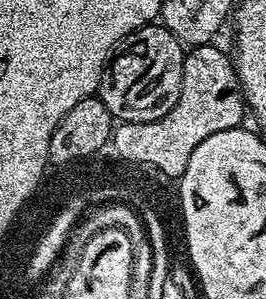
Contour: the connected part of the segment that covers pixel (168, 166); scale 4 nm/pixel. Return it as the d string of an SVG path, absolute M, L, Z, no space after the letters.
M216 43L199 44L186 51L179 102L175 102L175 106L171 106L171 110L163 114L163 118L148 122L149 128L118 123L117 149L124 153L126 158L148 161L149 164L156 164L157 168L165 168L165 172L181 172L181 168L187 170L187 162L191 162L191 154L195 154L195 146L199 146L203 138L211 138L211 134L219 134L219 130L242 127L244 120L241 119L247 116L247 109L245 95L241 93L241 83L237 77L237 65L230 53L228 56L223 49L217 47Z

